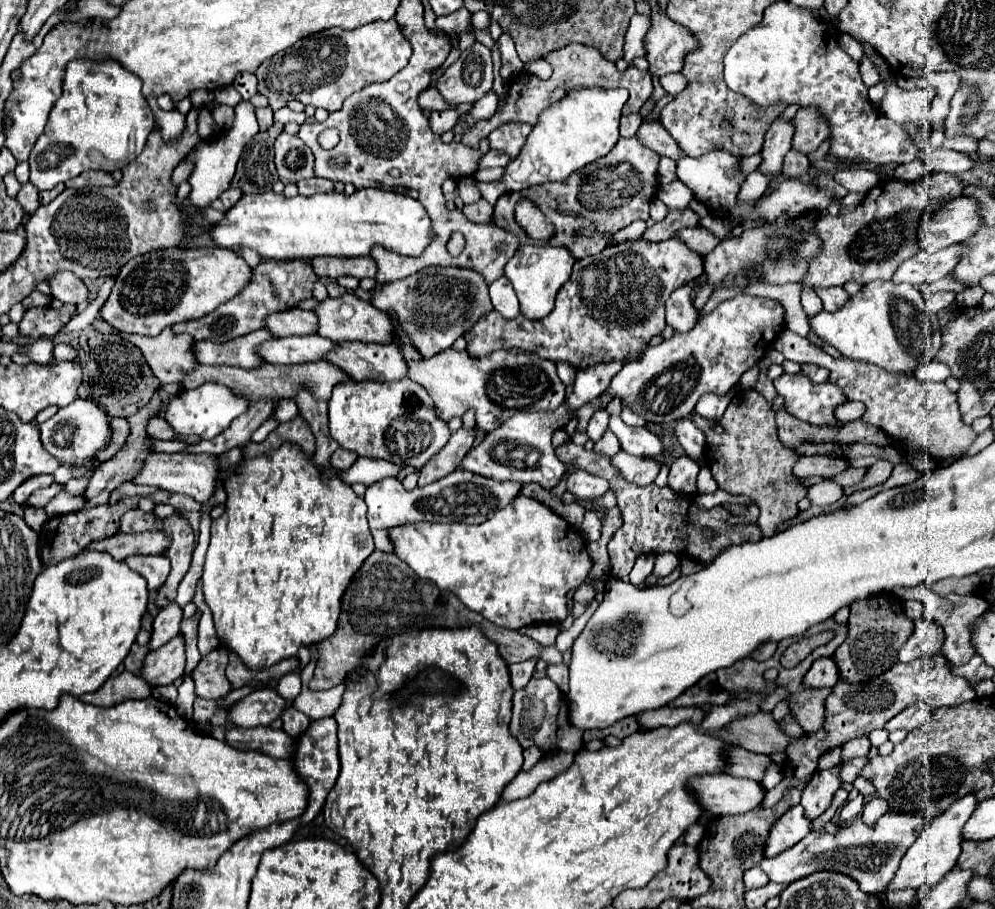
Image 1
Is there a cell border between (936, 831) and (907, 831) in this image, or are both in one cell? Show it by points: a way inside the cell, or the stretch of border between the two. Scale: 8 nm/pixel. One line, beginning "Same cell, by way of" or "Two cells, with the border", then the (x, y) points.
Two cells, with the border (886, 894), (886, 887), (897, 873), (901, 860), (904, 858), (904, 853), (907, 853), (907, 850), (921, 835), (921, 832), (942, 813)

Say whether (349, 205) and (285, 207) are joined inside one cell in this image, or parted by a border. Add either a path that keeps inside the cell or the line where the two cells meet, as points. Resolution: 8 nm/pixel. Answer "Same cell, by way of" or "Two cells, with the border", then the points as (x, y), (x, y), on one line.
Same cell, by way of (318, 210)

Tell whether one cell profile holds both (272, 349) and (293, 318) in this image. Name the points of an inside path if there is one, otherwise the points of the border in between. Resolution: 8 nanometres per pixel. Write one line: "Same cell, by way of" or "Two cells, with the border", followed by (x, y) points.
Two cells, with the border (274, 337), (284, 338), (291, 336), (304, 336), (316, 333)

